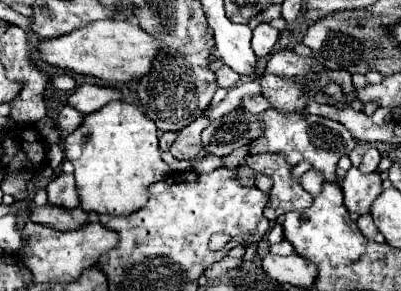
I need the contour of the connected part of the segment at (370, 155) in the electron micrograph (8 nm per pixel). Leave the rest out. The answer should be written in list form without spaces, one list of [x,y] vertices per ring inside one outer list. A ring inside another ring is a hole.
[[[371,147],[371,149],[365,153],[365,157],[363,157],[363,163],[361,163],[359,171],[361,171],[361,173],[373,173],[373,171],[377,171],[379,161],[381,161],[379,151],[377,151],[375,147]]]

